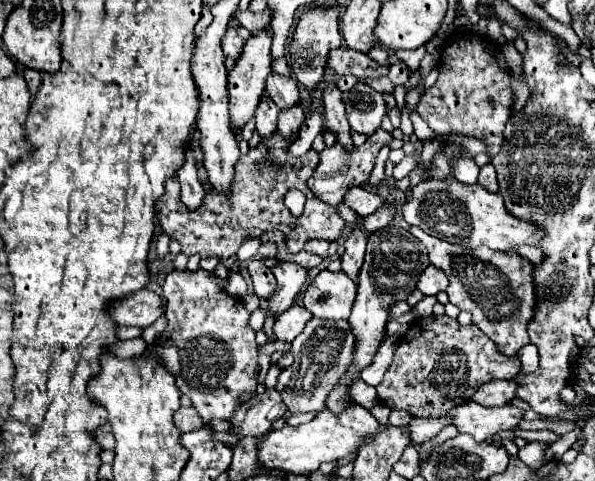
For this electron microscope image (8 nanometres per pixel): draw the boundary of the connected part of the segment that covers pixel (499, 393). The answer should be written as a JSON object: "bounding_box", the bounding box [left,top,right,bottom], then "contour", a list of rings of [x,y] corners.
{"bounding_box":[472,379,516,407],"contour":[[[494,379],[486,385],[482,385],[474,395],[472,401],[484,405],[484,407],[502,407],[514,399],[516,383],[514,381],[502,381]]]}

